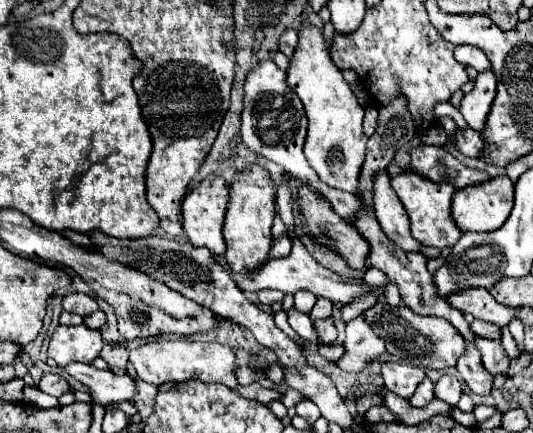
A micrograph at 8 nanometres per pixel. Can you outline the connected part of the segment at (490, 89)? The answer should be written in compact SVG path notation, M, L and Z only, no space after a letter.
M480 72L476 82L474 82L474 88L468 94L464 94L462 104L460 104L460 112L472 130L484 132L494 98L496 98L494 74L492 72Z

